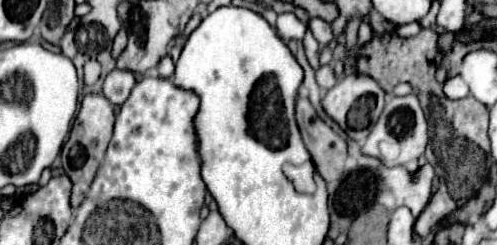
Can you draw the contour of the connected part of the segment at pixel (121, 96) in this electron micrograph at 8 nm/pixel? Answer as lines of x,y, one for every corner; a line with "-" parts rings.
115,68
115,70
105,78
103,94
105,94
107,100
111,100
111,104
121,106
121,104
127,100
127,96
129,96
131,88
135,86
135,82
137,82
137,76
135,76
133,72

